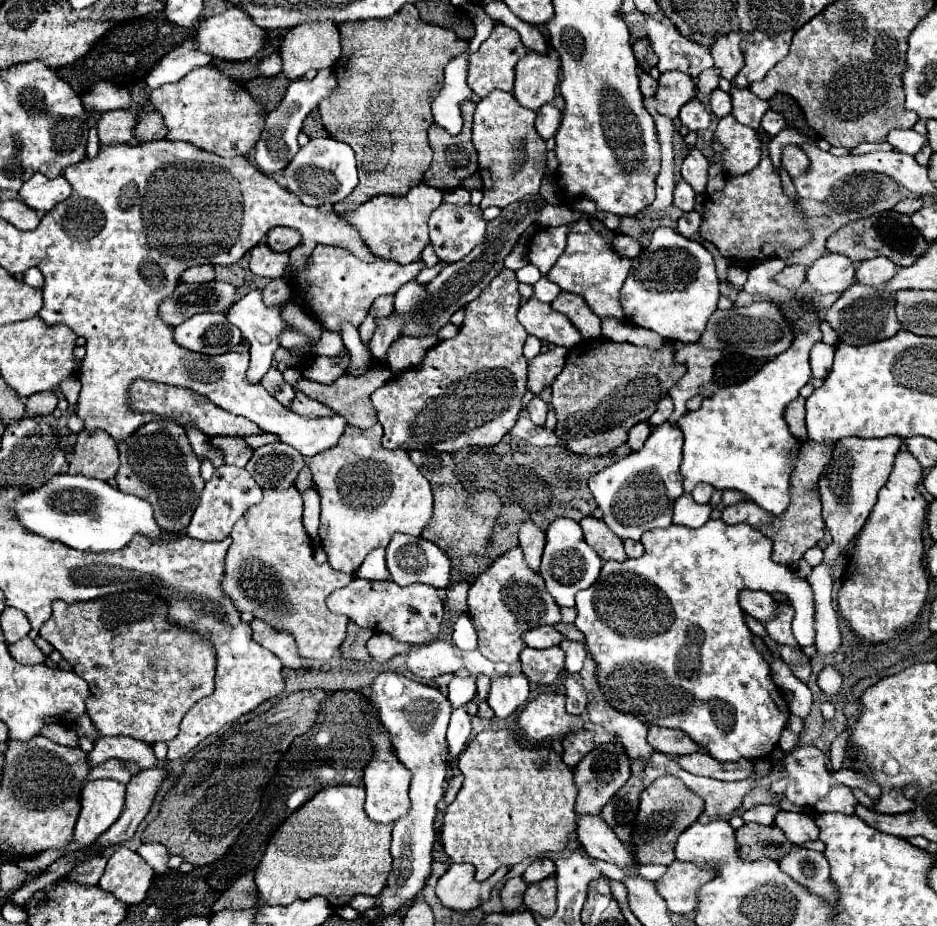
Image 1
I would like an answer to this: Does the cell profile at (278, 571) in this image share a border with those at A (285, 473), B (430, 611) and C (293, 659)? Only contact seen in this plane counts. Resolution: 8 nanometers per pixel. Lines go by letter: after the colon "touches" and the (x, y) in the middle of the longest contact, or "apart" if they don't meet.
A: touches (277, 488)
B: touches (330, 593)
C: touches (286, 631)

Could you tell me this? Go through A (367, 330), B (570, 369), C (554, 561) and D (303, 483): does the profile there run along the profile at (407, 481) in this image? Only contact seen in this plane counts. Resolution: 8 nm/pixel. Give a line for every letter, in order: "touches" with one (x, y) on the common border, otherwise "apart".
A: apart
B: apart
C: apart
D: touches (311, 475)

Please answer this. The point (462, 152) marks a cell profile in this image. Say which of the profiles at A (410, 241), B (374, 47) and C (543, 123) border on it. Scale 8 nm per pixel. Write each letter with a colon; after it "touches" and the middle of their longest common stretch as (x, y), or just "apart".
A: touches (433, 187)
B: touches (431, 150)
C: apart

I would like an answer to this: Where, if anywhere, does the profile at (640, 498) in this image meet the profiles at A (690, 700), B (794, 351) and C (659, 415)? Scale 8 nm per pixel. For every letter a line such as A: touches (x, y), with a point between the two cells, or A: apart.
A: touches (653, 529)
B: touches (681, 456)
C: touches (660, 423)

